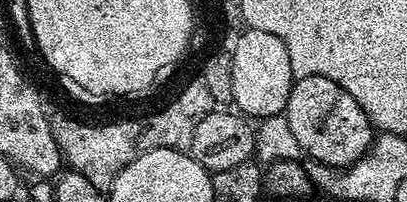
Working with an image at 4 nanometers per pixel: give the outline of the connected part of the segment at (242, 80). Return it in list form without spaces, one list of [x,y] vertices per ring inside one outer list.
[[[250,28],[244,29],[244,31],[244,34],[236,40],[235,47],[230,47],[229,50],[231,59],[233,60],[233,96],[231,97],[231,102],[233,103],[234,109],[251,120],[262,120],[267,117],[282,115],[287,109],[289,92],[293,85],[293,75],[291,72],[291,65],[289,64],[289,51],[285,49],[285,44],[280,38],[278,38],[278,36],[273,36],[273,32],[261,32],[260,30],[253,30]]]

